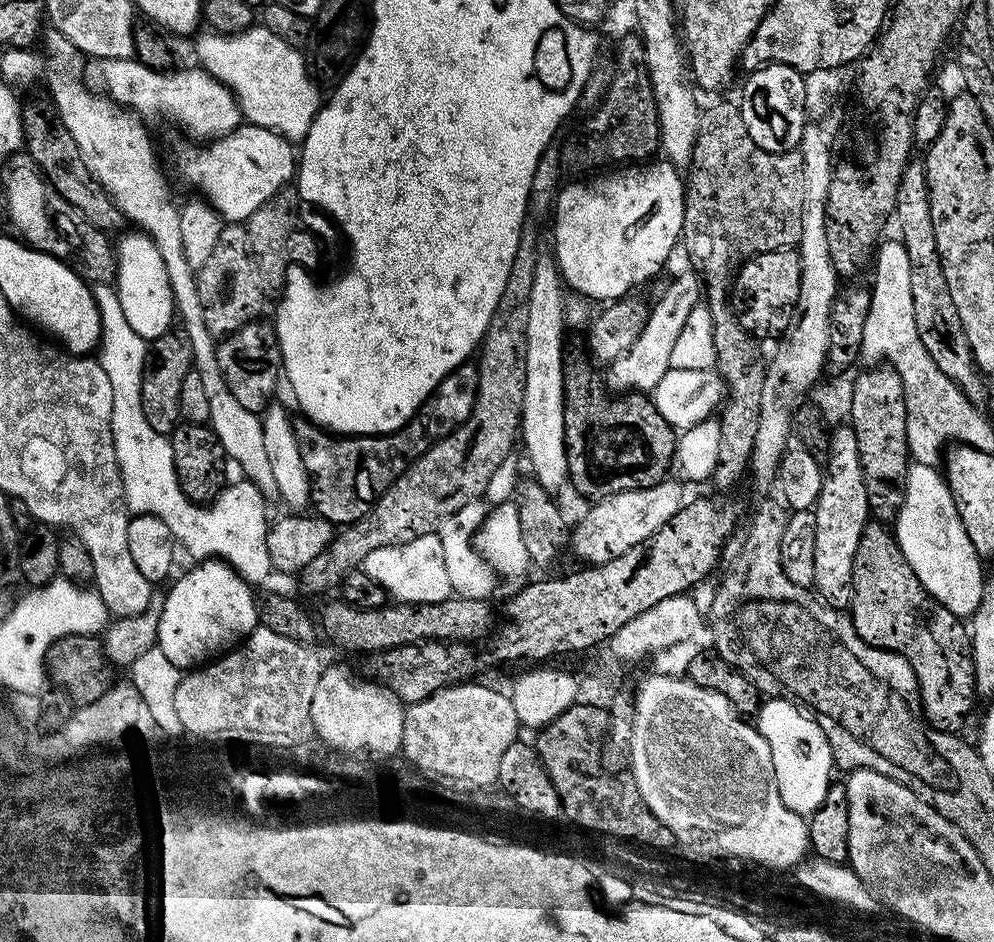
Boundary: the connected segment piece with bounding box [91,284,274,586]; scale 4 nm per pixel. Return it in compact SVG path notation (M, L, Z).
M93 284L91 290L100 315L98 359L102 370L106 370L106 378L110 378L110 390L114 390L112 437L114 438L116 461L120 467L120 477L124 487L124 500L128 504L129 513L162 518L162 522L174 526L175 543L179 547L181 544L190 555L196 556L197 561L219 558L231 566L249 584L259 586L268 575L273 575L274 572L270 562L270 552L266 550L266 540L270 527L270 515L268 516L267 510L264 509L266 497L251 482L240 478L237 479L237 484L229 483L221 488L216 494L216 499L207 506L192 503L192 499L182 490L180 479L176 473L171 439L165 433L154 430L154 426L150 426L150 422L146 422L146 414L142 414L140 383L144 373L144 359L148 357L148 344L138 334L134 334L130 322L126 322L122 302L112 284Z

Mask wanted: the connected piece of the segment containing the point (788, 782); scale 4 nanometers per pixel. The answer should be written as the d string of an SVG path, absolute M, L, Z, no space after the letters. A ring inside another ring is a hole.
M768 698L761 703L759 720L758 731L770 746L770 758L782 802L786 802L786 806L800 816L811 816L818 806L822 806L822 798L826 798L828 786L834 780L832 747L822 726L818 726L807 711L801 710L791 700L779 698Z

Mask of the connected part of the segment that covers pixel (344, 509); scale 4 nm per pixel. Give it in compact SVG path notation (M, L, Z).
M465 362L458 364L453 372L438 382L432 393L424 398L424 403L417 407L412 419L399 430L385 432L379 436L346 436L333 434L313 424L307 418L296 418L292 421L294 434L298 438L298 450L302 454L302 462L306 466L310 504L317 517L329 520L333 526L347 526L364 518L372 507L382 498L383 492L390 487L396 478L415 459L418 459L433 443L448 436L466 418L470 418L470 410L474 410L474 398L478 390L478 370L476 364Z

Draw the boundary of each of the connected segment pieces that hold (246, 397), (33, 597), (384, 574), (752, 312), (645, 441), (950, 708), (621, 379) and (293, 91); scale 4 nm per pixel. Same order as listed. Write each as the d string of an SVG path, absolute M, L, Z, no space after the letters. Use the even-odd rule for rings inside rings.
M257 318L242 326L236 332L223 337L216 345L218 366L230 394L246 410L260 414L273 403L276 383L282 380L282 361L280 358L280 339L276 337L275 327L271 323L263 324Z
M57 578L28 590L28 593L3 617L12 632L28 632L32 648L40 652L44 644L52 647L63 636L96 636L105 631L110 620L108 608L91 587Z
M439 535L414 539L400 546L387 546L366 555L363 575L378 582L393 601L406 604L438 603L453 595L446 559Z
M779 248L773 252L758 252L755 256L747 257L733 275L730 289L732 313L753 336L779 338L790 326L798 306L798 286L802 286L799 251Z
M569 359L564 373L564 453L568 459L569 481L571 481L578 493L582 494L589 502L605 500L606 497L613 496L614 494L622 494L623 492L629 492L630 490L642 490L643 488L649 488L655 484L662 483L669 475L668 467L673 467L676 458L676 444L678 439L677 429L671 428L666 422L666 418L662 418L662 414L658 414L656 405L652 403L647 395L628 394L623 398L613 398L611 395L606 394L601 381L599 379L596 381L596 376L592 373L593 365L589 363L587 359L585 360L586 361Z
M870 522L862 530L862 538L858 538L852 579L852 624L870 646L897 652L910 662L920 687L924 719L940 732L959 733L972 712L972 703L978 700L969 629L961 617L946 610L918 582L910 562L896 545L895 535L884 528L887 527L883 523Z
M687 271L674 279L653 308L649 309L643 330L628 351L607 365L604 384L611 393L651 392L662 380L663 374L671 368L670 355L673 353L674 343L685 328L690 312L699 307L702 298L700 278L695 271Z
M263 26L247 28L236 36L207 35L195 37L195 39L197 38L196 56L200 59L197 60L199 67L203 68L205 72L209 72L211 76L215 76L217 80L223 80L232 89L241 117L247 123L276 132L289 142L303 141L305 134L312 131L314 118L322 107L320 92L316 89L315 84L317 81L306 63L305 53L294 46L286 46L286 42L282 42L282 38L274 38L274 34L270 34L270 30L266 30Z

